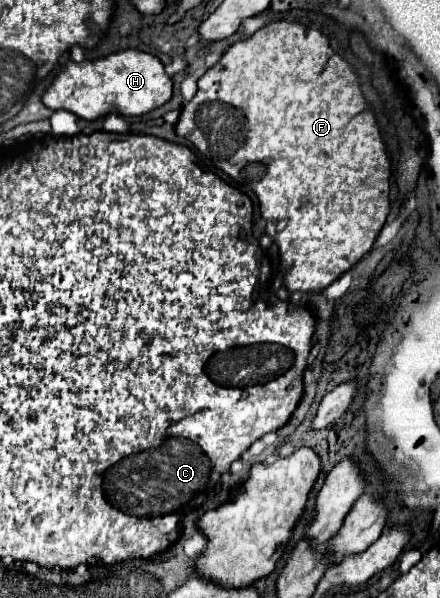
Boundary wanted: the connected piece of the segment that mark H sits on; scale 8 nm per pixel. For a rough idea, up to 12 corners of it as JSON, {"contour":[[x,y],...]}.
{"contour":[[157,56],[69,60],[43,94],[85,120],[143,116],[173,96]]}

